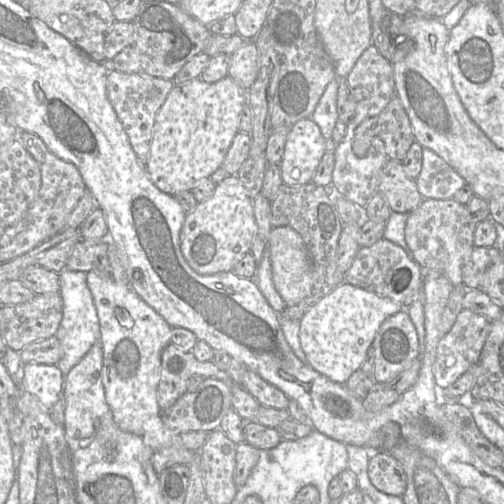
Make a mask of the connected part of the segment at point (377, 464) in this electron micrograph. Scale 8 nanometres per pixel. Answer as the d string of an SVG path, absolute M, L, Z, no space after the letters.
M388 451L371 453L368 476L379 491L389 495L402 497L407 487L403 467Z

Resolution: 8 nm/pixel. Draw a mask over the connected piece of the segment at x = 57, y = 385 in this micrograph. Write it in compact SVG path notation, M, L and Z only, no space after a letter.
M28 363L23 365L16 380L21 389L36 396L50 411L62 397L64 378L57 365Z

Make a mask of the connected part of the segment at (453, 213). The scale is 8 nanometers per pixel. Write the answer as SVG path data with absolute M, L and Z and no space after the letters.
M423 199L421 204L409 213L405 239L413 254L414 260L424 271L436 271L445 275L453 286L463 284L462 267L474 247L474 232L477 222L471 216L466 205L451 199Z

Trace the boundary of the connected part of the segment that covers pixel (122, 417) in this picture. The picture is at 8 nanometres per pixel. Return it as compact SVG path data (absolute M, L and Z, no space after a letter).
M89 271L87 285L100 325L105 398L116 425L122 431L139 436L154 451L166 447L200 451L211 432L170 430L162 420L162 410L158 403L161 356L171 343L173 327L132 289L129 282L117 282L111 275Z

